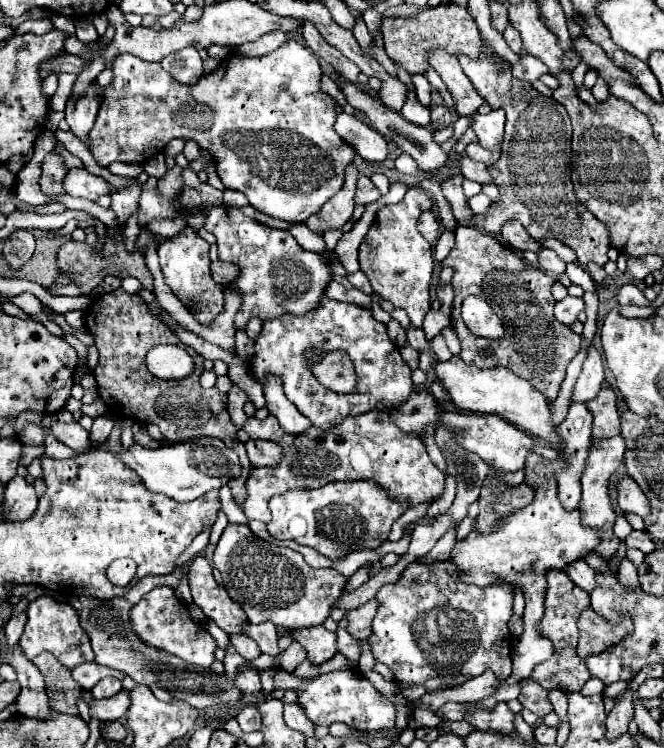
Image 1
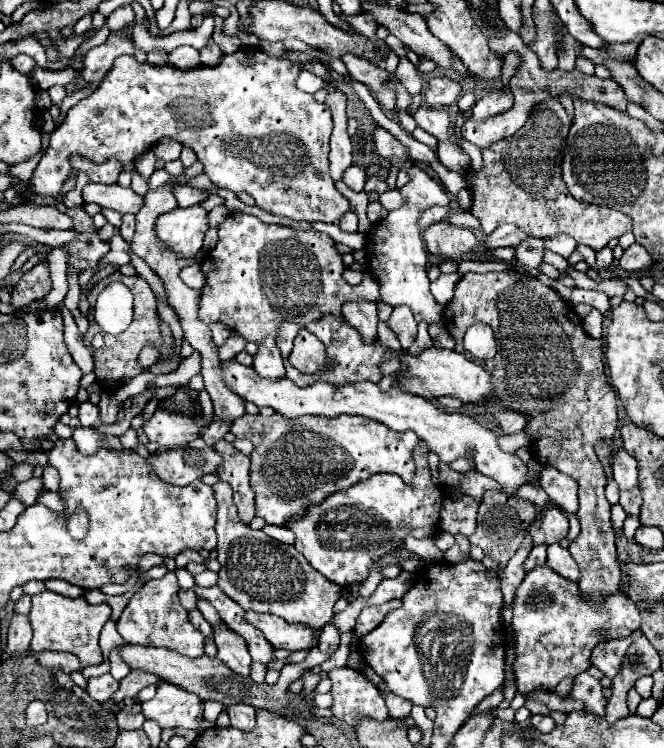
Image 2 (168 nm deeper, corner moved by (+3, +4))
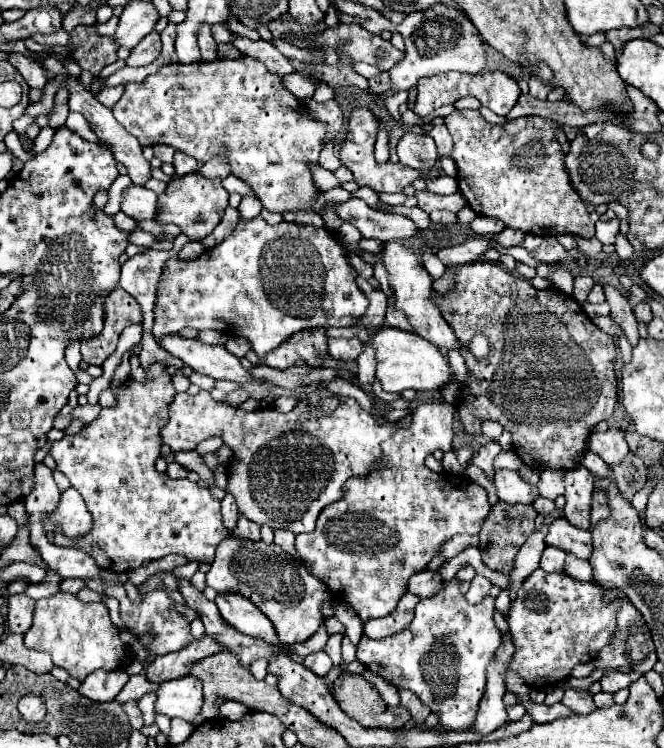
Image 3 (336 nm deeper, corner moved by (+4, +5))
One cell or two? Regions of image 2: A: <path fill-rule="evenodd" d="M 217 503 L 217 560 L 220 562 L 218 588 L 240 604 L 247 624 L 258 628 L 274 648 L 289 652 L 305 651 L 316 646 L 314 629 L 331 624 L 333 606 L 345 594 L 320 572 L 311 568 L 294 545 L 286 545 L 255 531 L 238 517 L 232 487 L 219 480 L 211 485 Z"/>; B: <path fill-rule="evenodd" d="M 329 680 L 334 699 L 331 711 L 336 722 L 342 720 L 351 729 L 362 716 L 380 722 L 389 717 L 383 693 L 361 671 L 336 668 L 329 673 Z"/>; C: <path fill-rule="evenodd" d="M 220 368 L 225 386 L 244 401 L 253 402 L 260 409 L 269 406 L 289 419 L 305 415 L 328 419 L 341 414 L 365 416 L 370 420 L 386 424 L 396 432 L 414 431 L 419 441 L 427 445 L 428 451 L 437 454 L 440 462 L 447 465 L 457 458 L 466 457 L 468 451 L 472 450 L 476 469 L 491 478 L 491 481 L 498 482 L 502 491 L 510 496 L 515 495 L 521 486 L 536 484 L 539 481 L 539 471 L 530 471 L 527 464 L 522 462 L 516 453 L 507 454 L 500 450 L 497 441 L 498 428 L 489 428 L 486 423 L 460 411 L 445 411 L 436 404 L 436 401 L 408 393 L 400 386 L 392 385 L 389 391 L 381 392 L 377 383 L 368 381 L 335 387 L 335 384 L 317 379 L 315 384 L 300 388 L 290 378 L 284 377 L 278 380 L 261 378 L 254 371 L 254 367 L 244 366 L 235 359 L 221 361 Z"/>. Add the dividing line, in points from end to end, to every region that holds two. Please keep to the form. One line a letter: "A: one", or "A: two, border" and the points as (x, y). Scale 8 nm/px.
A: two, border (244, 610), (249, 609), (272, 613), (289, 623), (305, 624), (313, 629)
B: one
C: one

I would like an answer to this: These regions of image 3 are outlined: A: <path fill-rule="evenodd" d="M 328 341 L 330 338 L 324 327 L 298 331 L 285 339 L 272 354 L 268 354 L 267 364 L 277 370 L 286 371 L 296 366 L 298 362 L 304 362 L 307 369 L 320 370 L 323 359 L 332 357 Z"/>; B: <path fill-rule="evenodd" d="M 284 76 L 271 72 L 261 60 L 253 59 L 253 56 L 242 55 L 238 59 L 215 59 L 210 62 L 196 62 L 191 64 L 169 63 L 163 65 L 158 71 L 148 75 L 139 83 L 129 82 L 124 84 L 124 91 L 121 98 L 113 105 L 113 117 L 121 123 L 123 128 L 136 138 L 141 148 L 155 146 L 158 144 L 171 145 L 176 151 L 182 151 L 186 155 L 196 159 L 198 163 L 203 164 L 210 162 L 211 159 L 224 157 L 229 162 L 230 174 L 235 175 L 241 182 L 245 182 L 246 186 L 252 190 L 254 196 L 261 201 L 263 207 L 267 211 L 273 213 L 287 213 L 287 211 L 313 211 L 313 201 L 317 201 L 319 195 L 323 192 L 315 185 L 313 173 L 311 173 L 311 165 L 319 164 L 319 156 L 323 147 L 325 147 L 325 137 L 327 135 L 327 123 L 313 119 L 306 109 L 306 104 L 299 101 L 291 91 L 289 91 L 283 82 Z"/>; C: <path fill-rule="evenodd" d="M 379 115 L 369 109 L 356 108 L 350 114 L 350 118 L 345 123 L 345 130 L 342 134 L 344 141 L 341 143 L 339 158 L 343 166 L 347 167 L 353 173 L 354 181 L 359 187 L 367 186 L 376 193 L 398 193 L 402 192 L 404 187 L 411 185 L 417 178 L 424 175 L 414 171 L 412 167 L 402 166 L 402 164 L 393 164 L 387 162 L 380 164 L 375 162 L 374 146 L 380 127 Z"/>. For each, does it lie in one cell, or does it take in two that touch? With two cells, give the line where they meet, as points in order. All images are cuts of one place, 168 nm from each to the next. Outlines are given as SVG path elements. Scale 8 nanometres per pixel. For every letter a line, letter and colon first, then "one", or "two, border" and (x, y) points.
A: one
B: one
C: one

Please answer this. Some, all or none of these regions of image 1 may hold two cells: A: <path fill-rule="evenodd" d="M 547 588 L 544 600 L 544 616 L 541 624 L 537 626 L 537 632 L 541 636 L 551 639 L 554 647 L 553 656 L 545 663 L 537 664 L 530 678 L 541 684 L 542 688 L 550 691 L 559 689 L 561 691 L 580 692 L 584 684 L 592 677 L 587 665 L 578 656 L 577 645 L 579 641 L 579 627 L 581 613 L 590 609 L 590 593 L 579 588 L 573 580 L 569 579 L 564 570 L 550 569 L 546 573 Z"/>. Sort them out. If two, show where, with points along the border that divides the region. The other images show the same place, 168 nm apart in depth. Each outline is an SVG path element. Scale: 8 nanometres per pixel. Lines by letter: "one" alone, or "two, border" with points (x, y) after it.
A: one

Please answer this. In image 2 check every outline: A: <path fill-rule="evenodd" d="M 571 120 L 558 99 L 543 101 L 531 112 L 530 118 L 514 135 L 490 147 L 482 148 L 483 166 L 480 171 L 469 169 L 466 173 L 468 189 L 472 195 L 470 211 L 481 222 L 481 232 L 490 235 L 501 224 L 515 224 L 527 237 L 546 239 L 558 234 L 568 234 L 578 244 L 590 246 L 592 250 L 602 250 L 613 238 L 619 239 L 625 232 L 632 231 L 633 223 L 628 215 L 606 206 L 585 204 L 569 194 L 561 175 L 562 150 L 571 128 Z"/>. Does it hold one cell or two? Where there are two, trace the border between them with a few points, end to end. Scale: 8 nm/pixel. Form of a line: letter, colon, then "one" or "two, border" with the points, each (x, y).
A: one

